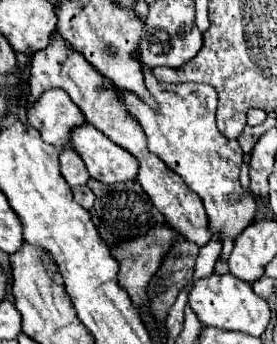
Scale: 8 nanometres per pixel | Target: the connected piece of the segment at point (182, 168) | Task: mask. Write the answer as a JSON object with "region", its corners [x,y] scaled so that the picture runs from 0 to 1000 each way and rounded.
{"region":[[[520,195],[527,253],[570,294],[570,323],[542,323],[542,311],[477,270],[433,270],[455,311],[484,340],[498,340],[513,375],[534,392],[534,427],[556,451],[570,451],[628,503],[643,503],[664,532],[722,567],[744,625],[751,666],[765,683],[794,695],[852,695],[924,631],[924,584],[917,567],[874,549],[859,509],[874,485],[881,439],[859,410],[816,404],[780,369],[780,259],[736,241],[657,241],[657,247],[570,247],[556,224],[542,224],[542,201]]]}

